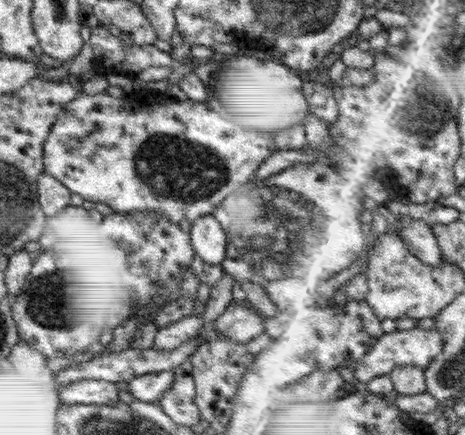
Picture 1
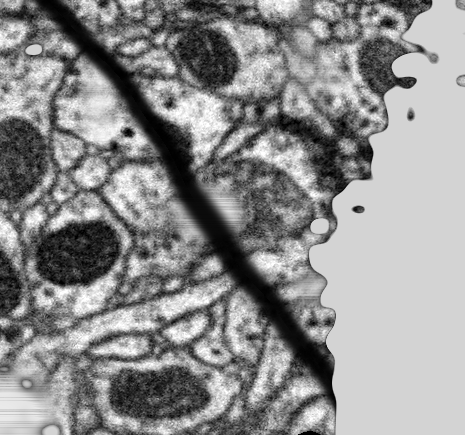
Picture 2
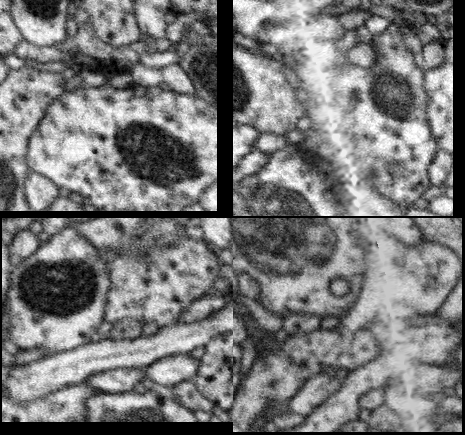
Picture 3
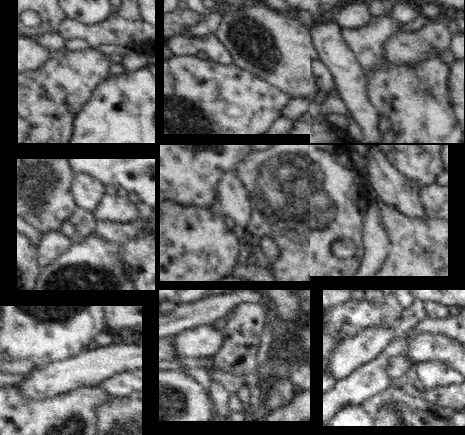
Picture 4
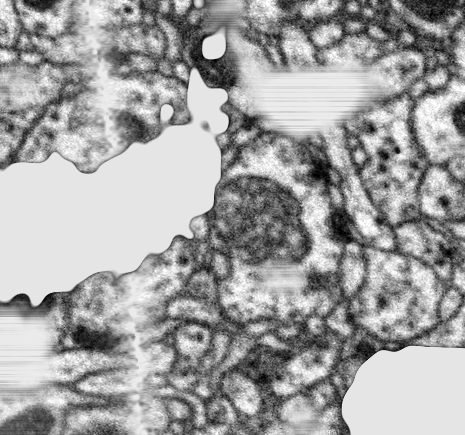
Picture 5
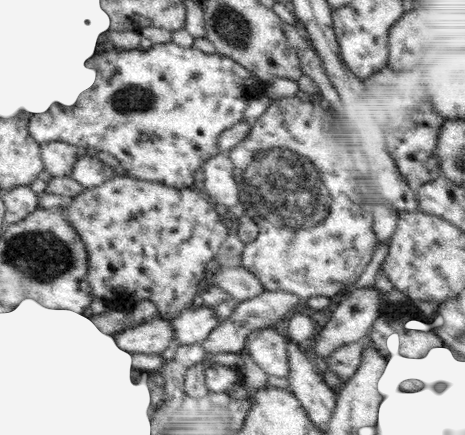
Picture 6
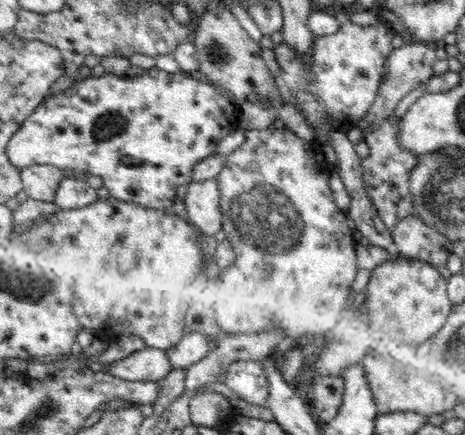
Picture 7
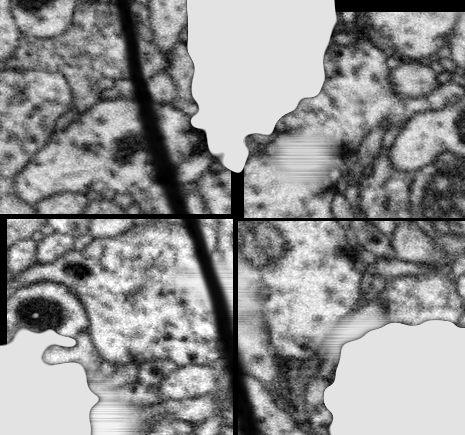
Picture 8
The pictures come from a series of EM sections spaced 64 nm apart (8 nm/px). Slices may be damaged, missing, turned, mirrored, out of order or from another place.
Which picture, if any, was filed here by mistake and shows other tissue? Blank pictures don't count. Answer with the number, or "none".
none

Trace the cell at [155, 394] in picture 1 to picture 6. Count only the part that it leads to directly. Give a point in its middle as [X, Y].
[193, 328]

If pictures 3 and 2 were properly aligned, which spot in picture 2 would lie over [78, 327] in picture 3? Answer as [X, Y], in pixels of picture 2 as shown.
[92, 294]

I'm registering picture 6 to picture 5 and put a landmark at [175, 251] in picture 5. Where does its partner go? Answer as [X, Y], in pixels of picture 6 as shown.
[204, 223]

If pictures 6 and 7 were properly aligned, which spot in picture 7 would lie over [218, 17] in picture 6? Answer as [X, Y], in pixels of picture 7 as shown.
[206, 46]

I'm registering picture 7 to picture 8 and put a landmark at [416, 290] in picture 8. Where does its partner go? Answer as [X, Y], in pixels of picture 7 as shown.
[406, 282]

